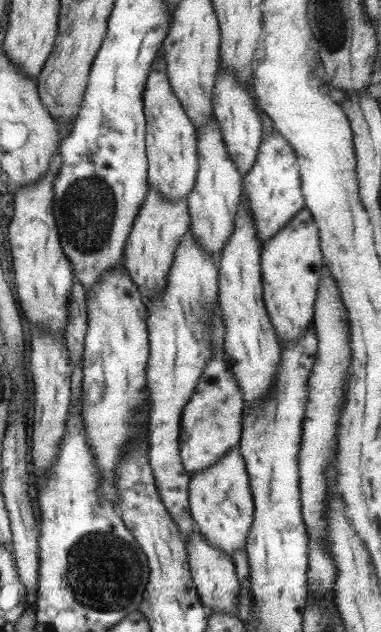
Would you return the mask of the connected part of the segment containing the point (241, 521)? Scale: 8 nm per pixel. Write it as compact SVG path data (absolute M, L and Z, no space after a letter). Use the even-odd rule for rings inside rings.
M239 447L229 450L229 454L221 458L215 465L210 465L207 469L202 469L190 478L188 494L191 518L197 525L203 537L215 549L220 549L229 559L233 560L238 549L246 547L246 541L253 524L254 501L251 491L250 477L247 473L245 460L241 456Z

